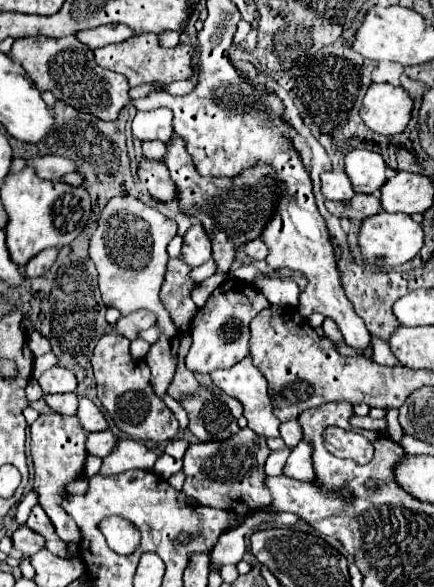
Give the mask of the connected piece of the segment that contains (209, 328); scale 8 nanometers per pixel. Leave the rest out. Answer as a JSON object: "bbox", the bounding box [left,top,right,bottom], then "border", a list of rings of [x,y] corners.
{"bbox":[185,277,269,373],"border":[[[229,277],[219,289],[215,289],[211,293],[211,297],[207,299],[205,307],[199,309],[193,317],[193,325],[191,325],[191,337],[193,337],[193,343],[191,343],[191,349],[185,357],[185,365],[189,371],[193,373],[211,373],[215,369],[229,369],[231,365],[239,363],[243,357],[249,355],[249,321],[261,311],[269,307],[269,301],[249,283],[243,283],[239,279],[233,279]]]}

